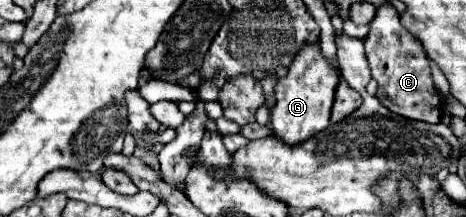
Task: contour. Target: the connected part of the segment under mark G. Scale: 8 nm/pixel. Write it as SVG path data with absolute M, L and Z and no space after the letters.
M316 45L304 47L304 51L300 51L300 55L296 55L292 65L288 67L288 75L284 79L278 79L276 83L276 105L270 113L274 131L272 135L276 135L276 139L284 139L284 143L294 147L296 143L304 143L304 139L324 131L330 125L330 107L340 77L338 73L340 71L322 57Z

